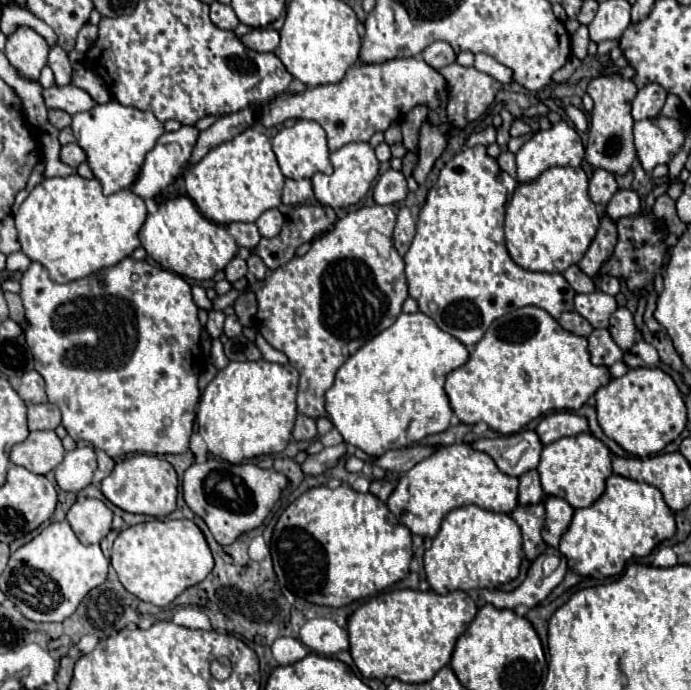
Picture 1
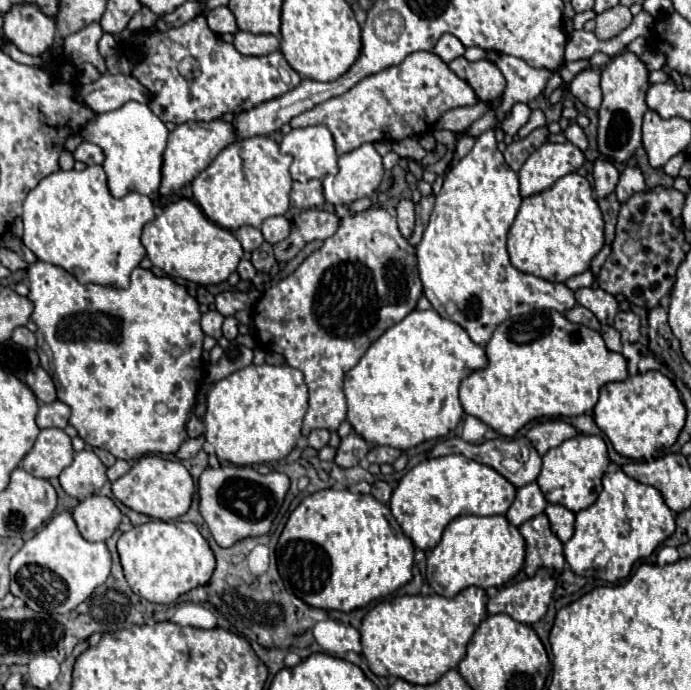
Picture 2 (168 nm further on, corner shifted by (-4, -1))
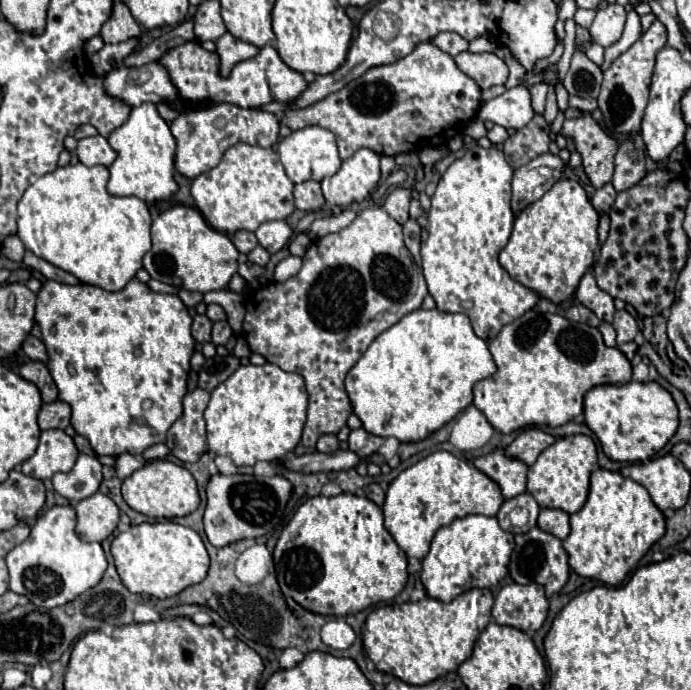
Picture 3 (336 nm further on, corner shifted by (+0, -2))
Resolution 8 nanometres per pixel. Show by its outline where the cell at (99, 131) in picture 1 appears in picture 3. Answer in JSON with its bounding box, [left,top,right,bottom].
[108,102,176,202]

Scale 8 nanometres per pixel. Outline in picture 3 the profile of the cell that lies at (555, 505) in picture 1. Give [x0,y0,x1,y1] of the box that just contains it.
[538,508,570,540]

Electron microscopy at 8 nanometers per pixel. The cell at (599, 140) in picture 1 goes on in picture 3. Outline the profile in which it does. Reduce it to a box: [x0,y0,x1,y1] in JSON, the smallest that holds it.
[598,20,666,140]

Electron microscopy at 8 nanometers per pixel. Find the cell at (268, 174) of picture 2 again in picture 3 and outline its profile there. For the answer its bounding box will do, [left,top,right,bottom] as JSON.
[190,144,294,236]

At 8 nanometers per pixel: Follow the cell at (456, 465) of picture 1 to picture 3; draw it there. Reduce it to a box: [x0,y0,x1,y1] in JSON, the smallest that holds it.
[382,452,504,558]

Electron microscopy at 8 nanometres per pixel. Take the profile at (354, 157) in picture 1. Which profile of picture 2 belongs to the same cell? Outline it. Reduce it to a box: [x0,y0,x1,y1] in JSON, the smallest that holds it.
[322,143,384,205]

